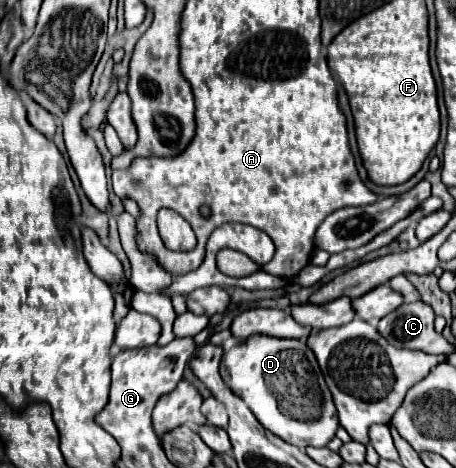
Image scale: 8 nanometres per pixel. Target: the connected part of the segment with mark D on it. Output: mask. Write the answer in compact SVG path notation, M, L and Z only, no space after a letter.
M233 336L223 344L220 375L254 416L272 434L298 448L326 446L338 428L332 394L324 382L318 362L304 340L254 336L238 342Z

